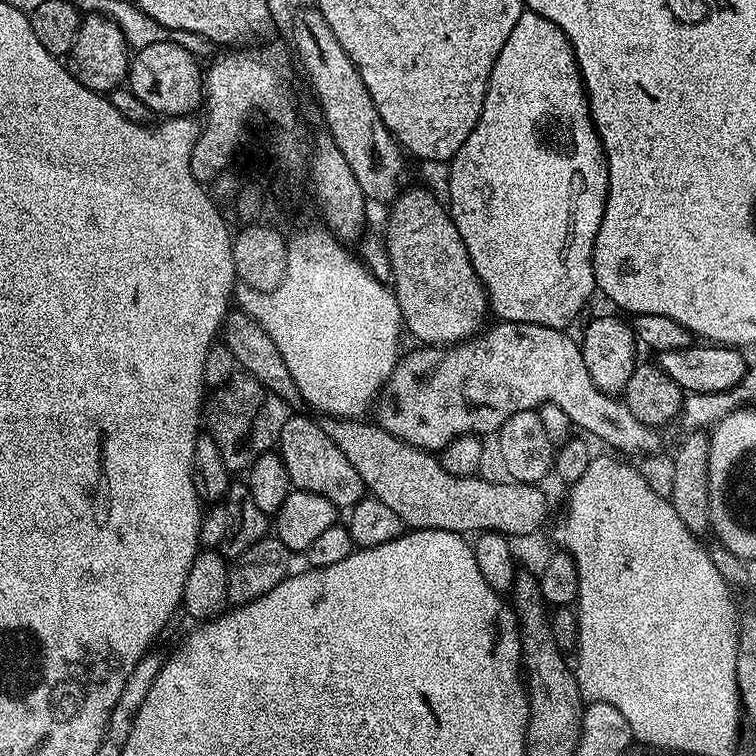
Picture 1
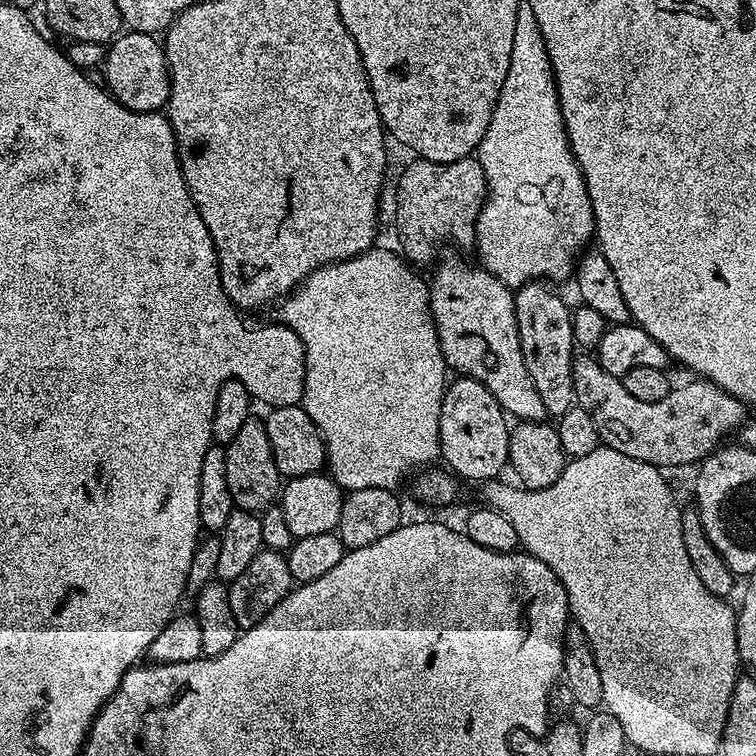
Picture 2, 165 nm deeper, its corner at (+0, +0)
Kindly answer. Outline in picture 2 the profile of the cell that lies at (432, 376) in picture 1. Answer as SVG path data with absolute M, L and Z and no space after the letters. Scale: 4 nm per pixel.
M580 354L572 361L576 383L576 404L594 418L601 445L626 454L638 462L669 470L683 464L699 465L712 455L728 435L735 433L746 419L745 401L703 378L692 378L681 388L673 387L661 401L640 402L626 390L621 377L606 374L595 358Z

